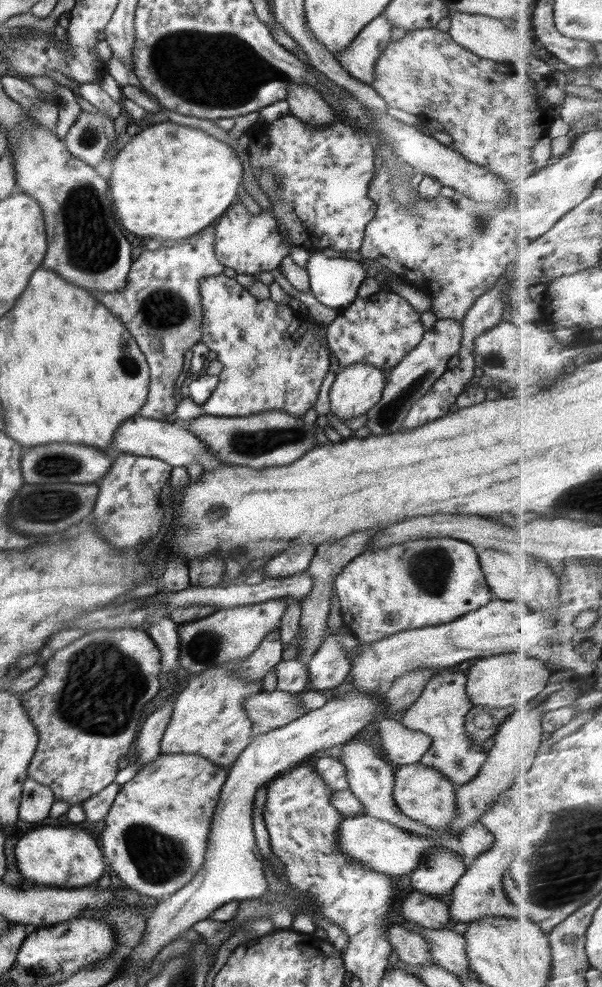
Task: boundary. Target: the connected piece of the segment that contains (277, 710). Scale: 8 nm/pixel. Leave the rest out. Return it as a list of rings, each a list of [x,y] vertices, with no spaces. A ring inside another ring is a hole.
[[[274,689],[258,693],[244,700],[244,711],[252,723],[252,734],[258,736],[287,725],[306,714],[300,693],[287,693]]]

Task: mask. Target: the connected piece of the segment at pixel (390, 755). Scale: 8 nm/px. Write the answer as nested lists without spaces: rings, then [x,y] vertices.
[[[378,714],[370,722],[377,727],[384,758],[395,767],[419,762],[429,749],[428,734],[408,730],[400,721]]]

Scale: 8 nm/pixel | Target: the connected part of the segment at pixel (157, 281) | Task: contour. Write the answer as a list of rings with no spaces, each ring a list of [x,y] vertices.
[[[214,225],[203,228],[192,239],[184,239],[176,246],[170,248],[158,248],[144,250],[138,259],[132,261],[130,271],[126,275],[126,285],[114,292],[92,291],[90,292],[98,302],[102,303],[122,323],[128,332],[132,334],[139,349],[144,353],[149,367],[149,394],[146,403],[142,406],[139,414],[144,418],[164,421],[168,414],[174,414],[179,399],[174,392],[174,384],[182,372],[182,360],[184,353],[188,352],[202,336],[202,297],[200,296],[200,280],[208,276],[223,274],[224,265],[216,258],[214,252]]]

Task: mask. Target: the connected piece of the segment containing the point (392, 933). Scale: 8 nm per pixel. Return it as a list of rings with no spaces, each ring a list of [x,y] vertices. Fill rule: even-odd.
[[[393,925],[386,935],[399,960],[404,961],[409,967],[422,968],[426,964],[435,964],[430,951],[427,950],[428,941],[418,931],[410,931],[402,925]]]

